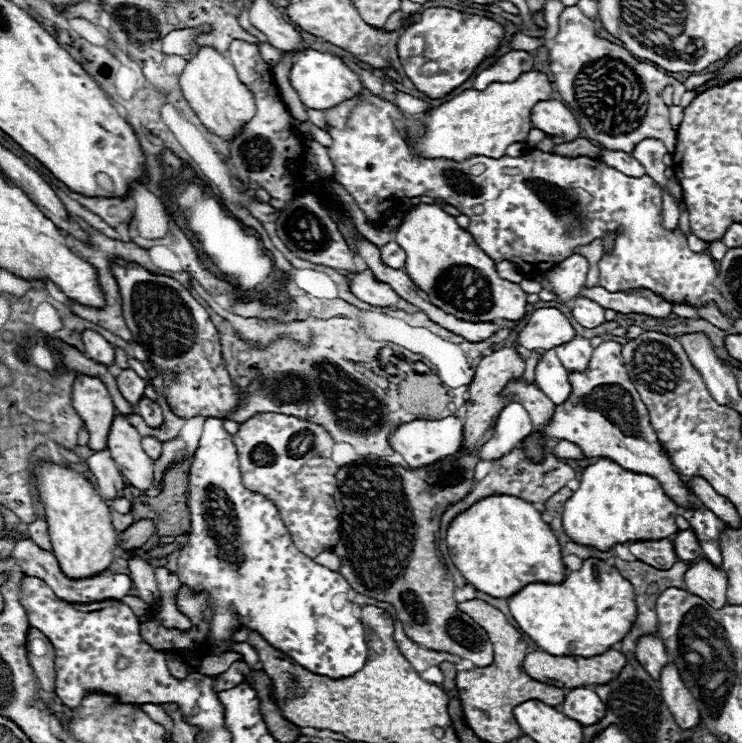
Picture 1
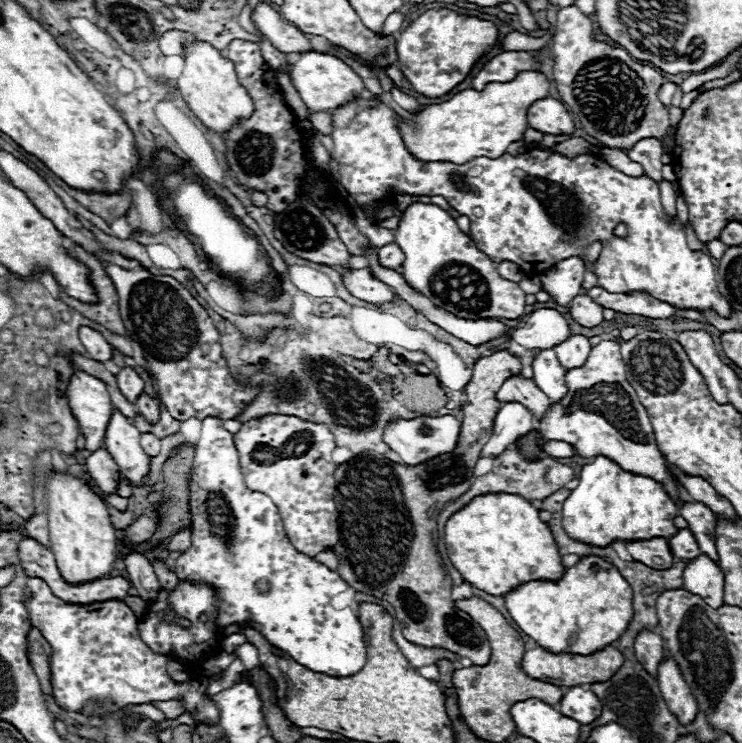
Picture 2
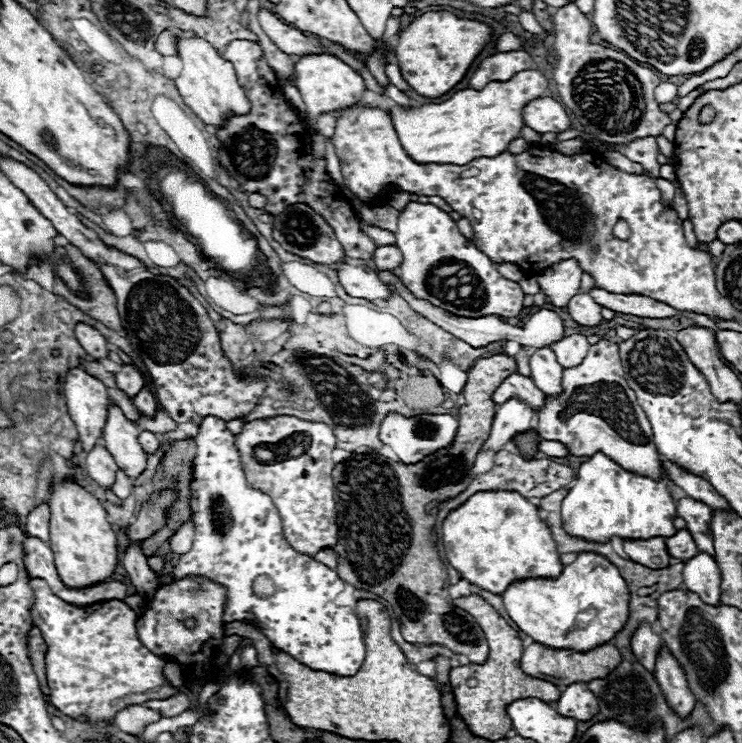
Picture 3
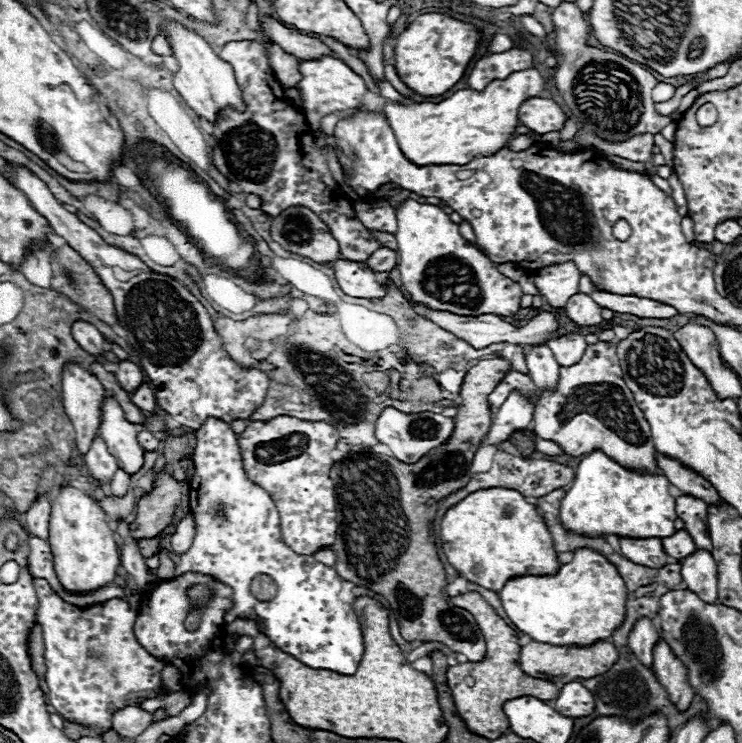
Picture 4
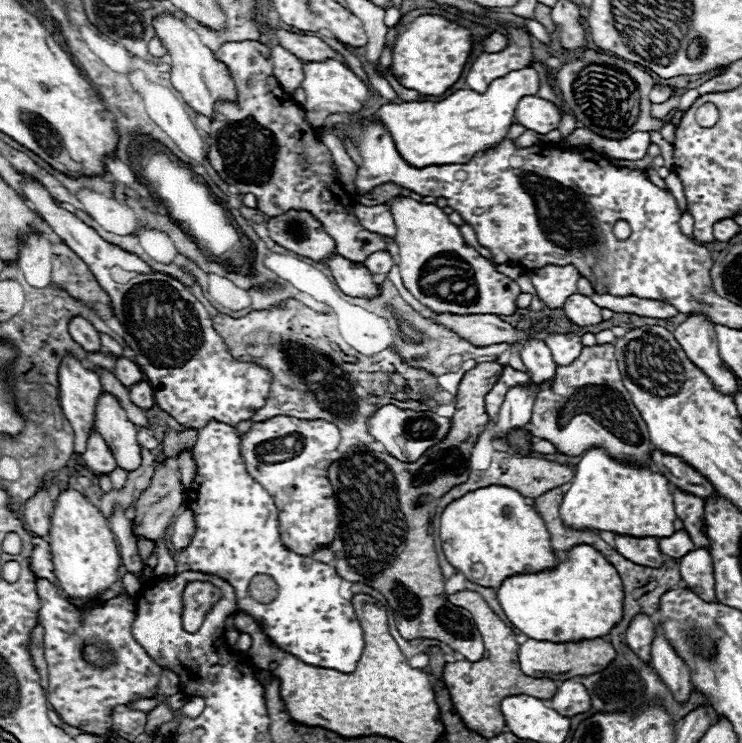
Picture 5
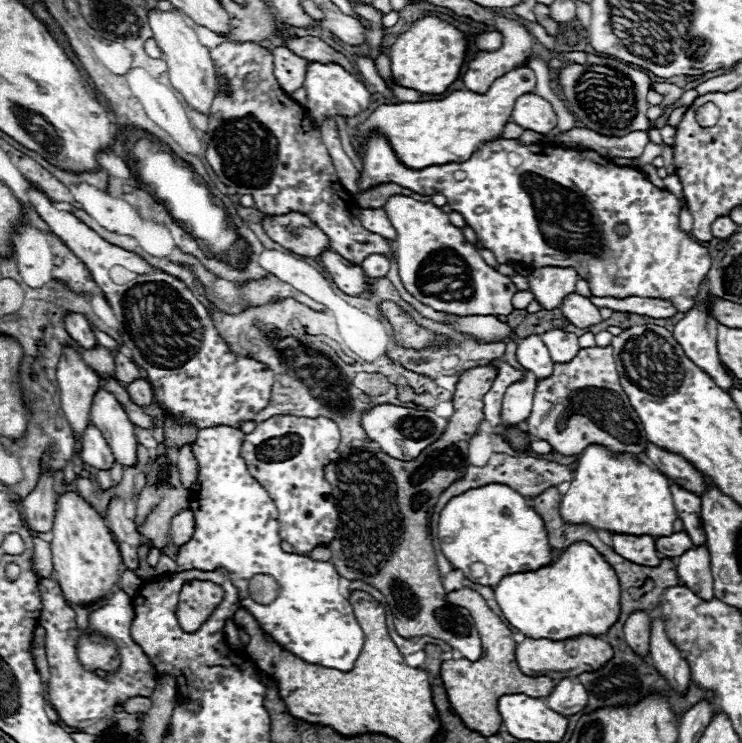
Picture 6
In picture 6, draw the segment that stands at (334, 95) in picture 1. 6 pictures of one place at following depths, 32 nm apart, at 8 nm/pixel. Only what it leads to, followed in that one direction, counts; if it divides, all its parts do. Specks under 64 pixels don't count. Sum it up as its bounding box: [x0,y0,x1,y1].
[304,62,370,124]

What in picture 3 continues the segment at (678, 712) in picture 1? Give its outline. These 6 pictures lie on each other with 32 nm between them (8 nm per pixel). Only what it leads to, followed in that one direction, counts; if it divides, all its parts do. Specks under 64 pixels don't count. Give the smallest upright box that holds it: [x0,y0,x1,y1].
[654,644,694,716]

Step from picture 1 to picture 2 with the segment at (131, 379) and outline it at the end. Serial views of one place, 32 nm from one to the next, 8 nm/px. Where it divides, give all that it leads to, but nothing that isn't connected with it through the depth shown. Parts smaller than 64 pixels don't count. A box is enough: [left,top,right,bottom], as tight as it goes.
[116,366,144,402]

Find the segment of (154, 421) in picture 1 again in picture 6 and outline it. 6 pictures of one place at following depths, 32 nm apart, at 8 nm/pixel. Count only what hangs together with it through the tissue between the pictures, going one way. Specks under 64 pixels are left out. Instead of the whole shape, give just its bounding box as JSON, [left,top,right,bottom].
[126,378,154,406]

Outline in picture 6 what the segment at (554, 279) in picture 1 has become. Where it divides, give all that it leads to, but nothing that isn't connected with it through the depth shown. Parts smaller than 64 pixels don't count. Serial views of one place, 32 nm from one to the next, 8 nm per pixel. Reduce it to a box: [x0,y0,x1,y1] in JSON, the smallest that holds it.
[528,268,578,310]

